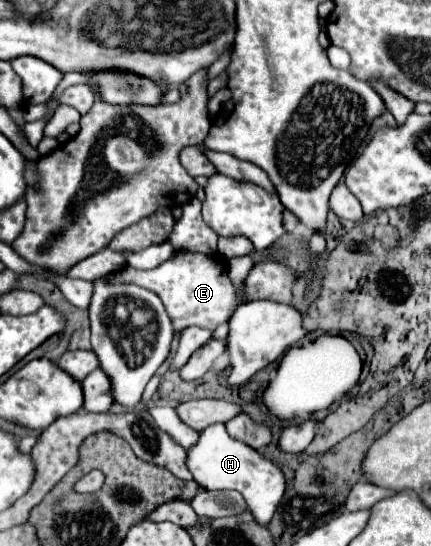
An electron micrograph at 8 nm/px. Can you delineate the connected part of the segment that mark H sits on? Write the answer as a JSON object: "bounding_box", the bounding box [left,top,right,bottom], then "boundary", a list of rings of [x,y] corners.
{"bounding_box":[186,423,284,525],"boundary":[[[220,423],[210,425],[208,429],[200,431],[198,443],[194,443],[186,453],[186,465],[188,465],[190,473],[196,477],[196,483],[204,489],[240,491],[242,497],[246,499],[248,511],[252,513],[252,517],[256,517],[256,521],[260,521],[260,525],[270,523],[270,519],[276,511],[276,505],[280,503],[280,499],[284,495],[282,471],[274,463],[264,459],[258,451],[248,447],[246,443],[228,437],[226,427]]]}

